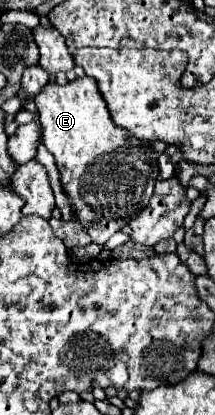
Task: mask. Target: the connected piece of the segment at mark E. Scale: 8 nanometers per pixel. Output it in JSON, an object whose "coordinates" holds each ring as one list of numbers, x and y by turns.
{"coordinates":[[79,77,75,81,69,81,63,87,57,83,53,83,53,85,49,83,35,97,35,105,39,109,43,145,55,157,63,191,71,199,77,221,91,235,93,243,107,243,107,239,113,233,117,233,121,227,125,227,135,215,139,215,139,211,143,211,143,207,147,207,147,203,153,195,155,179,159,177,159,167,153,159,153,157,159,157,157,151,147,141,143,143,135,137,129,137,125,129,119,129,111,121,105,101,97,89,97,83,91,77]]}

